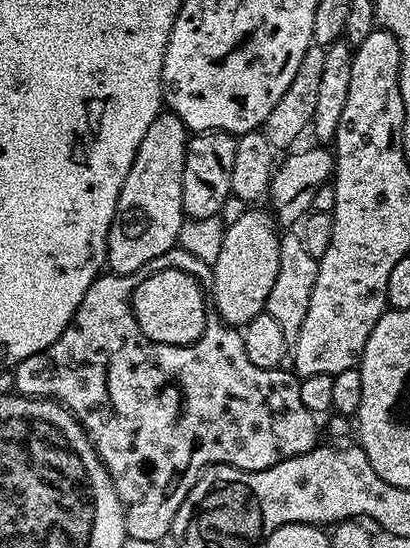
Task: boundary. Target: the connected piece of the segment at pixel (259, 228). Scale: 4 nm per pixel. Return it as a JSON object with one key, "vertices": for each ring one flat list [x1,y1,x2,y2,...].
{"vertices":[[246,209,239,217,239,221,228,224,225,229,225,236,223,237,223,249,219,249,219,257,212,263,213,268,213,303,217,307,217,311,221,315,224,323,229,324,230,327,242,328,247,321,251,321,251,317,255,317,261,311,265,310,265,302,271,293,271,285,275,285,275,277,279,277,279,261,281,260,281,235,279,234,278,224,275,222,272,214,268,210,253,211,257,209]]}

